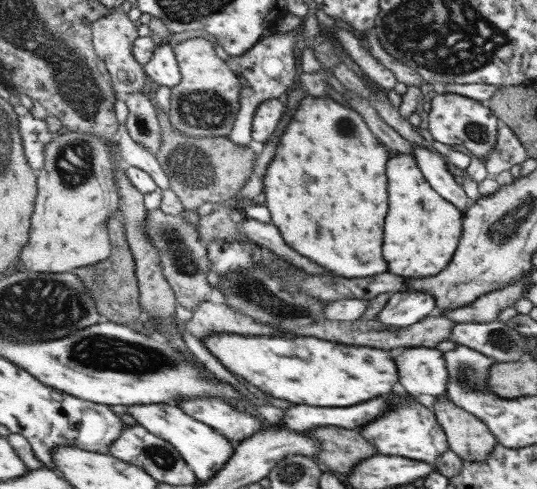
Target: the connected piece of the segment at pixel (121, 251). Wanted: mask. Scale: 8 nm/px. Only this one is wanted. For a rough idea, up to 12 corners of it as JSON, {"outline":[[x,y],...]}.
{"outline":[[108,221],[112,255],[72,272],[102,321],[151,335],[127,227]]}

